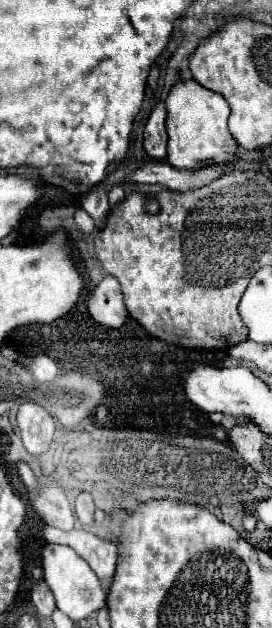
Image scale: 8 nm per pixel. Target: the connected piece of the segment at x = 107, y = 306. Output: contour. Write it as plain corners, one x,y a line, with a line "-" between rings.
106,275
88,301
90,315
106,327
120,327
126,321
126,307
120,284
112,275

